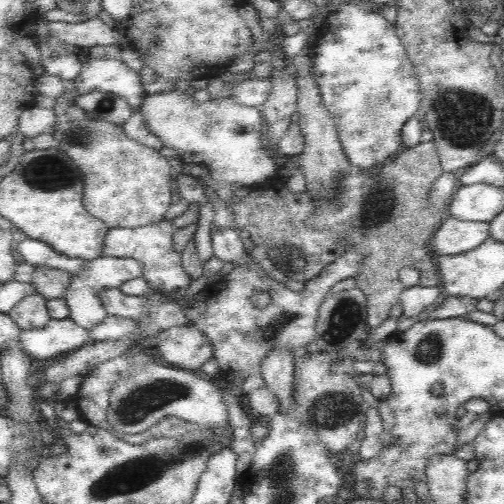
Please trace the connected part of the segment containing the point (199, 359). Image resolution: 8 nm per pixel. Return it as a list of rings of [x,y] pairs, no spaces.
[[[190,324],[167,328],[157,334],[162,360],[172,366],[194,370],[213,357],[213,346],[206,336]]]

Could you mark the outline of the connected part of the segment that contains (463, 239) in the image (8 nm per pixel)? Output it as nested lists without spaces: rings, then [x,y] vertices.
[[[446,216],[431,240],[437,255],[461,255],[482,244],[490,236],[490,223],[472,223],[470,221]]]

